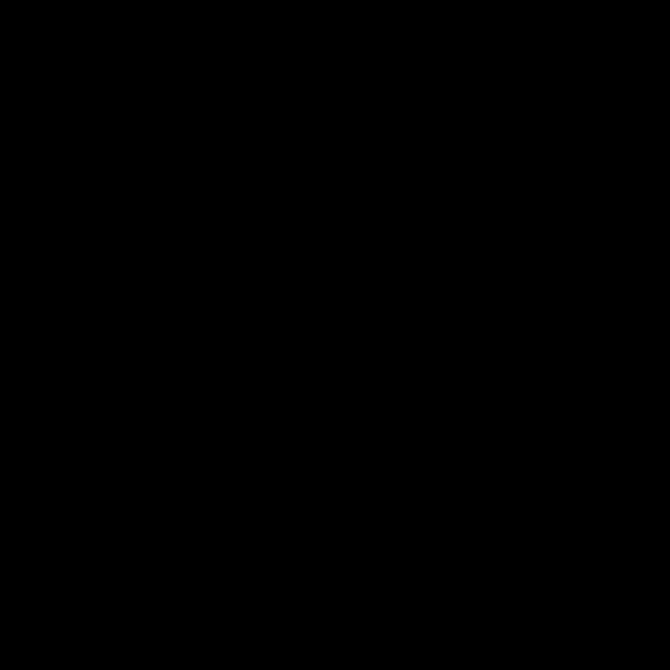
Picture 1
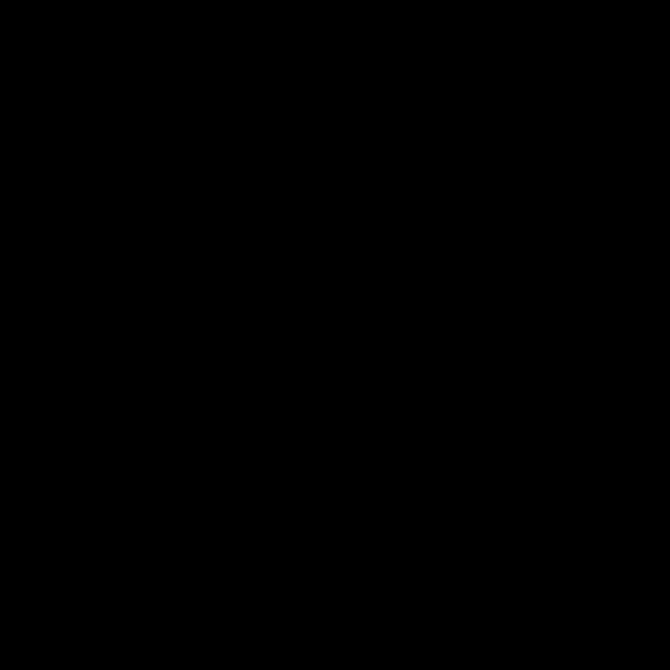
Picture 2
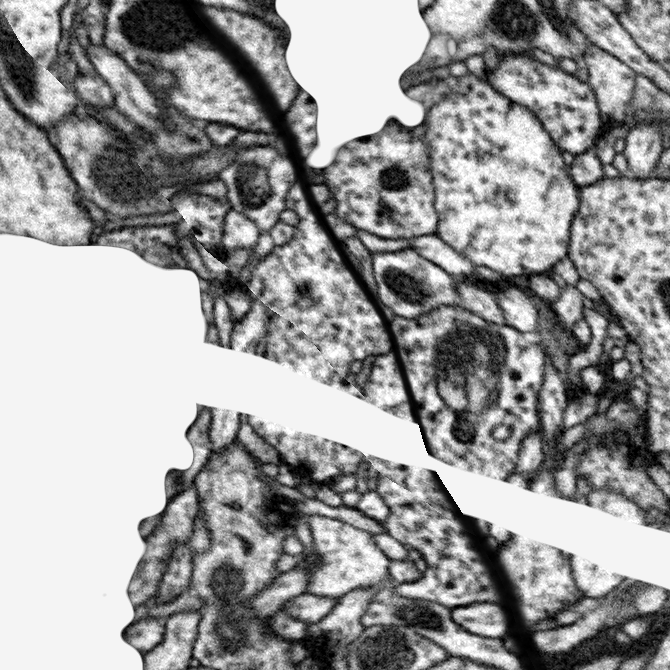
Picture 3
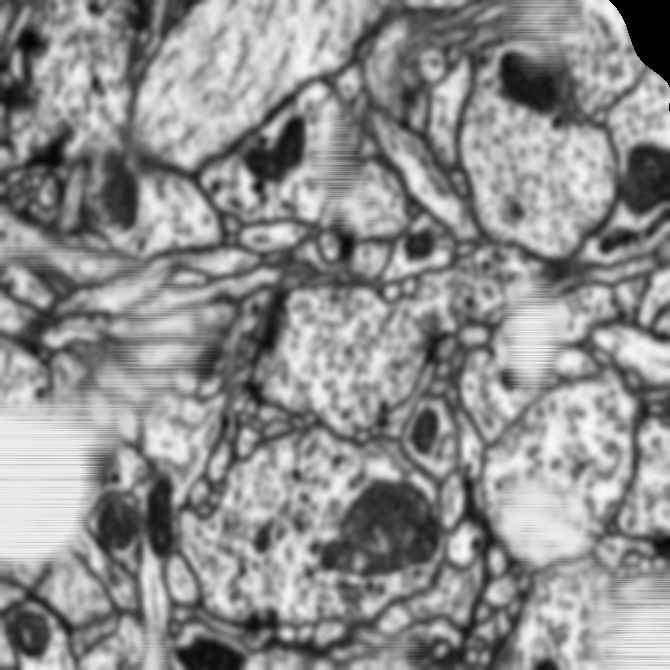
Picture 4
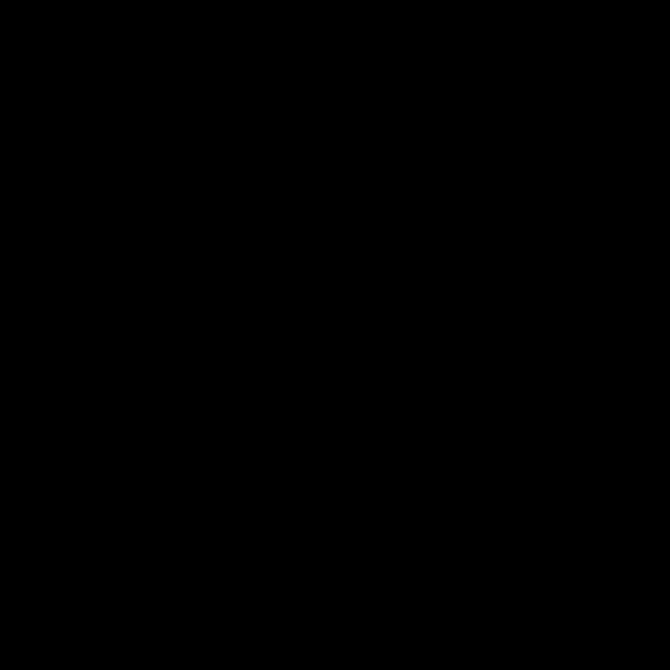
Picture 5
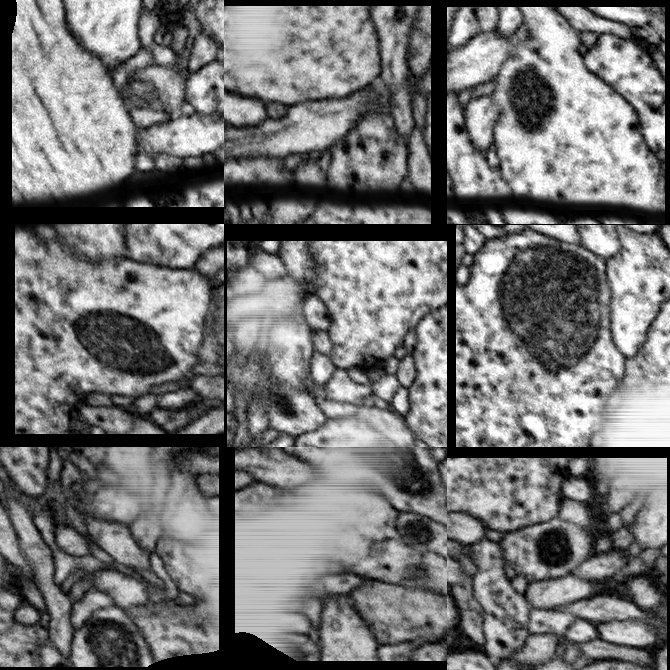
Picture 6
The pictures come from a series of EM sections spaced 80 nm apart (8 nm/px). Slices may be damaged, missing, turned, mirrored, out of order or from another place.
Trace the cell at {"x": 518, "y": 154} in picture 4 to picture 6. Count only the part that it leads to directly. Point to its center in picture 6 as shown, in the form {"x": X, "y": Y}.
{"x": 317, "y": 41}

